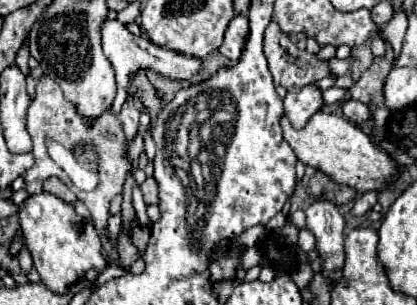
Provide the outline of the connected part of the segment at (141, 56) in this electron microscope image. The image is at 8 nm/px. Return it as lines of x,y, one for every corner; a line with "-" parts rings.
105,21
101,25
101,45
103,45
103,53
107,55
107,59
111,61
111,65
115,67
115,73
117,73
117,97
113,101
113,107
111,111
115,115
119,115
121,111
121,105
125,103
125,97
127,97
127,85
129,85
129,77
133,73
137,73
137,69
153,69
157,71
159,75
163,77
169,77
169,79
191,79
201,63
199,59
191,59
191,57
185,57
185,55
179,55
179,53
173,53
169,49
161,49
153,43
149,43
145,37
135,37
131,35
123,23
119,21

